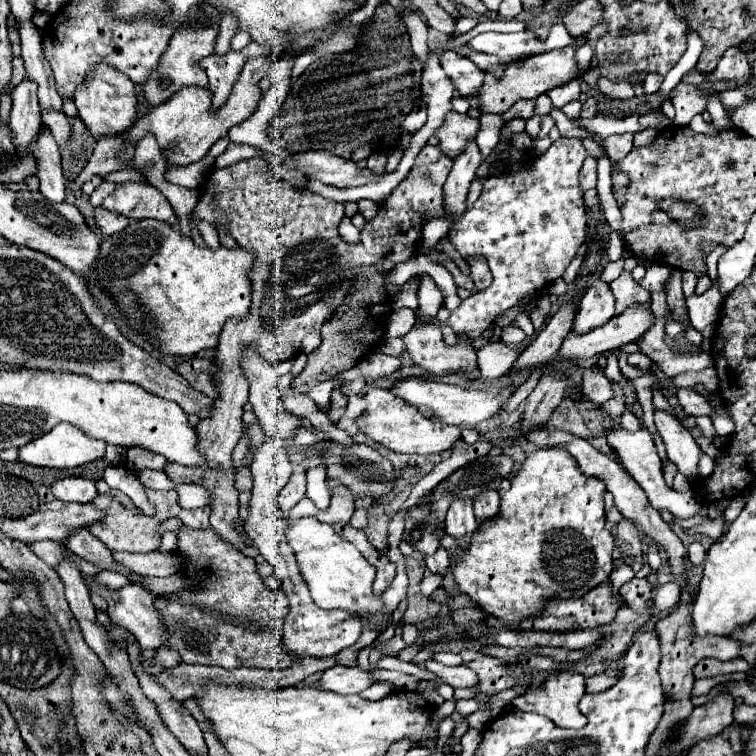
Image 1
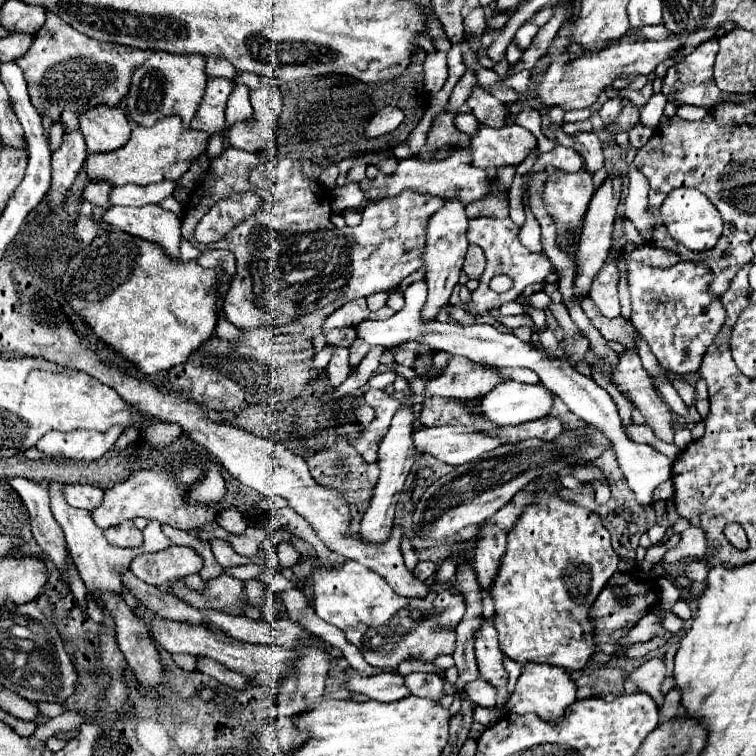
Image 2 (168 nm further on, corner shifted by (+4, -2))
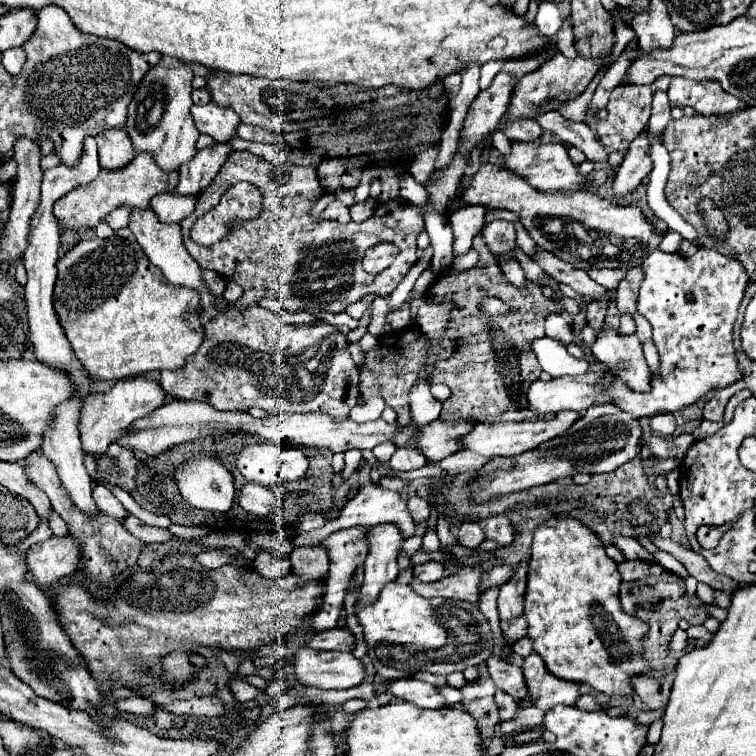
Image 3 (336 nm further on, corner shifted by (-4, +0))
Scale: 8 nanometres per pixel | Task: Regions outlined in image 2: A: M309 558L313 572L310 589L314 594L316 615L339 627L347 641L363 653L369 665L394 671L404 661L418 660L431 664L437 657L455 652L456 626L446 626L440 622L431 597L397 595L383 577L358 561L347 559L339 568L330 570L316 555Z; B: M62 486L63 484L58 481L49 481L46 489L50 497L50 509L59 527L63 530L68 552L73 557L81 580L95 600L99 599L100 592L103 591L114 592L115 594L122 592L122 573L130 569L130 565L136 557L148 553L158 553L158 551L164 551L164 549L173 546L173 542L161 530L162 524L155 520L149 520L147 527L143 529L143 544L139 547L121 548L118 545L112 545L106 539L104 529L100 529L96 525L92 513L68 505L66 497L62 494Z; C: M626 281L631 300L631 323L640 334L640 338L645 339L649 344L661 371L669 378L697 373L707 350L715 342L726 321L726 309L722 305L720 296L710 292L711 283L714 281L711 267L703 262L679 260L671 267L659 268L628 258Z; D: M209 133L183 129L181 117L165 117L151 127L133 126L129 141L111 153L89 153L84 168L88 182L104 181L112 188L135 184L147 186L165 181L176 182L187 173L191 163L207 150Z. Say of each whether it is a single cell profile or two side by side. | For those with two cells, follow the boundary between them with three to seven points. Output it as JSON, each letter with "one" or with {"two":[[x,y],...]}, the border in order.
{"A":"one","B":"one","C":"one","D":"one"}

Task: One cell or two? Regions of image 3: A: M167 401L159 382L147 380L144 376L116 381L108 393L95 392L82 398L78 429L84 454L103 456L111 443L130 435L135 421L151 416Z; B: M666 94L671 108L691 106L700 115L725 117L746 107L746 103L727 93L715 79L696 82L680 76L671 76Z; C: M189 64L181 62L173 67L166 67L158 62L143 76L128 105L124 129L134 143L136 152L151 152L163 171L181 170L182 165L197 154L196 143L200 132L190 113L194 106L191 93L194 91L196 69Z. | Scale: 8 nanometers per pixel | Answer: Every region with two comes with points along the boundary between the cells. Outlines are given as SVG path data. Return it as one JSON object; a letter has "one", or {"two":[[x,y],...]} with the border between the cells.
{"A":"one","B":"one","C":"one"}

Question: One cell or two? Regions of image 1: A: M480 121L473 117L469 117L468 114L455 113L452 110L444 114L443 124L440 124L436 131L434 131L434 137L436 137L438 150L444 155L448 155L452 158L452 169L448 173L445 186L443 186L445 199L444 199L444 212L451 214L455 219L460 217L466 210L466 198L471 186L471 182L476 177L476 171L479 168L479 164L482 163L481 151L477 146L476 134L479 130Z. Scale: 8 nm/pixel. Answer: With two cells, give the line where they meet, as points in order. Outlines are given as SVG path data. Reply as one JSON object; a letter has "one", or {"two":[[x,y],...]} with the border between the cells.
{"A":{"two":[[475,140],[470,137],[463,144],[460,151],[452,158]]}}

